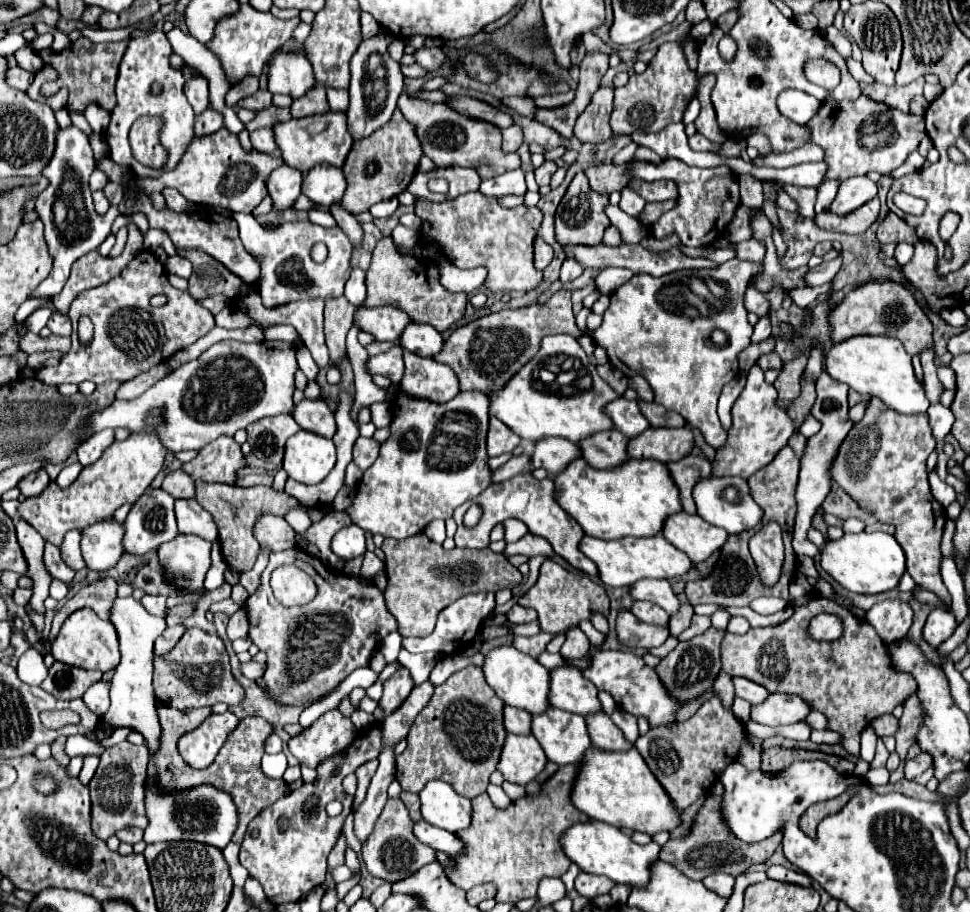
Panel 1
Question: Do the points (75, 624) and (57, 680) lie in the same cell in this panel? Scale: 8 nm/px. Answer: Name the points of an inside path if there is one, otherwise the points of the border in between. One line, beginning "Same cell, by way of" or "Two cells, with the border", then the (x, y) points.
Two cells, with the border (56, 661), (64, 662), (69, 666), (82, 668), (83, 670), (100, 670), (102, 673), (104, 673)

